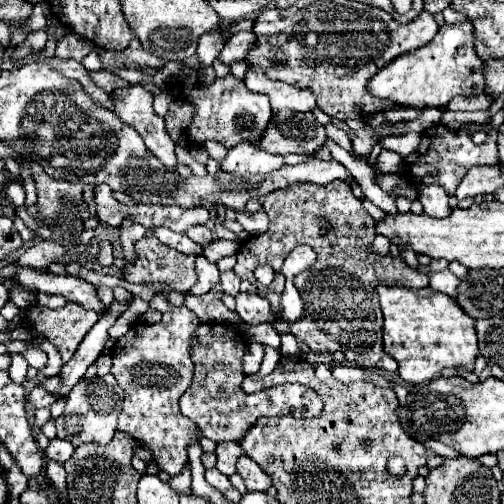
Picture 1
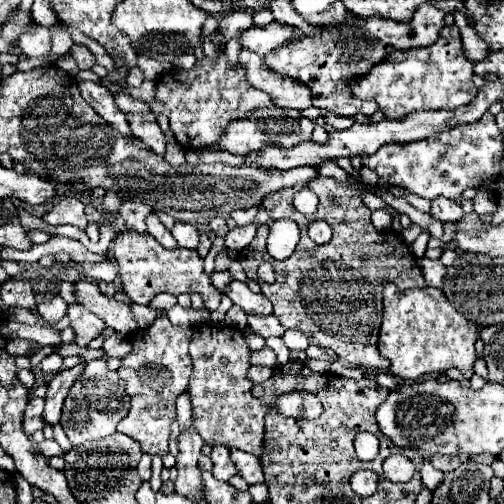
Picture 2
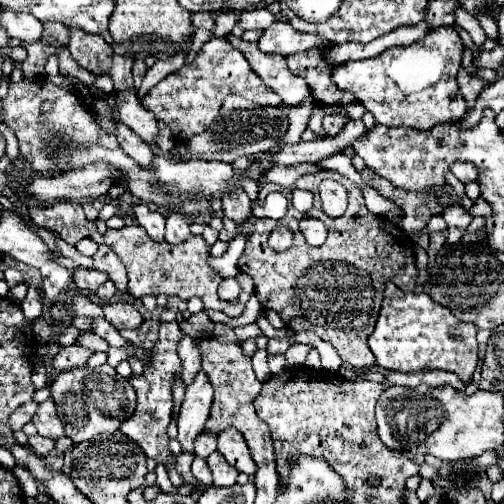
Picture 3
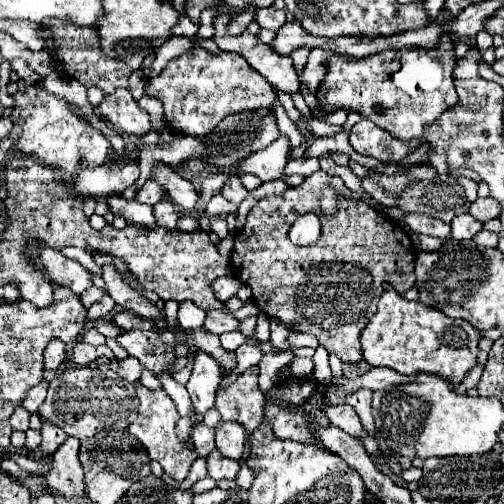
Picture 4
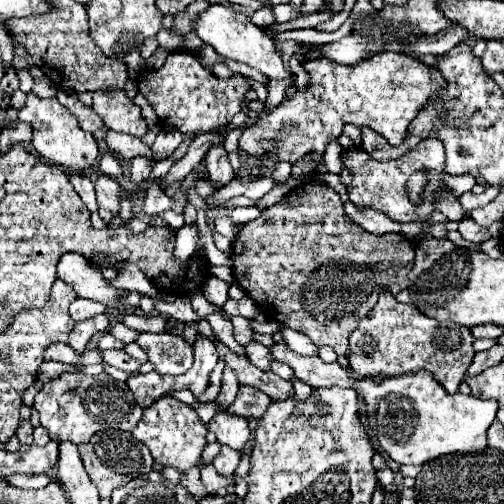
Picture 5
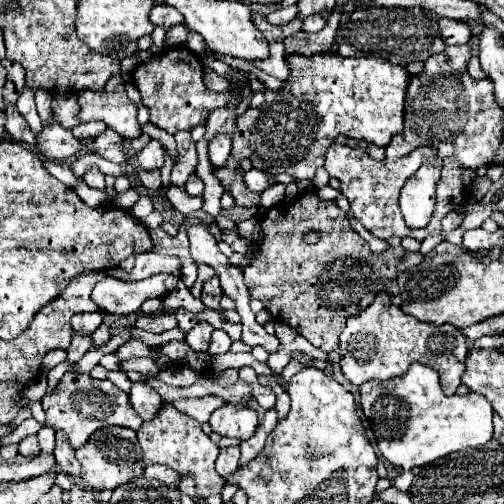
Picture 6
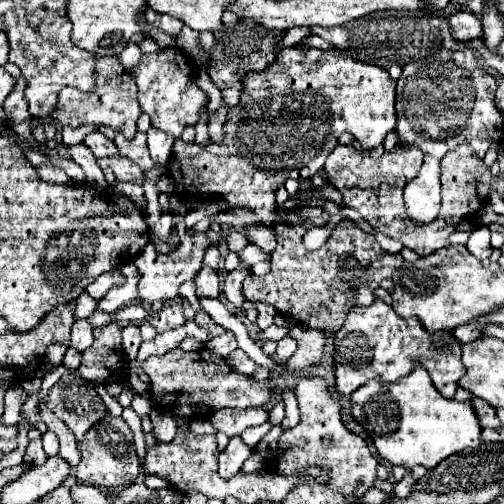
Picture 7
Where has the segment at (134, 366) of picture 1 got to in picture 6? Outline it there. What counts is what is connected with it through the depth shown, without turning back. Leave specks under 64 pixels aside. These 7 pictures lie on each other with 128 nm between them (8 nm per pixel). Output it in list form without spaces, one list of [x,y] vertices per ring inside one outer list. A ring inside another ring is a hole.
[[[162,406],[154,420],[144,422],[142,430],[138,432],[138,442],[144,452],[144,464],[166,464],[168,468],[176,470],[178,474],[190,474],[194,478],[196,490],[200,496],[220,494],[224,488],[224,480],[214,470],[214,462],[218,458],[218,446],[202,432],[200,422],[192,420],[190,416],[178,412],[174,406]]]

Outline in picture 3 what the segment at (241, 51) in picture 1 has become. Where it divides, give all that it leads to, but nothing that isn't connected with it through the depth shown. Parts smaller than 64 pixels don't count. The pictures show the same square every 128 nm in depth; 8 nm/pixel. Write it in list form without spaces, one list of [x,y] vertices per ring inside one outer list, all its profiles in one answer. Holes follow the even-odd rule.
[[[276,22],[272,24],[268,30],[264,30],[262,38],[258,40],[258,48],[270,54],[282,54],[282,56],[290,56],[296,52],[304,52],[310,48],[326,48],[330,46],[328,40],[322,40],[320,36],[314,34],[304,34],[294,30],[292,26],[284,26],[284,22]]]

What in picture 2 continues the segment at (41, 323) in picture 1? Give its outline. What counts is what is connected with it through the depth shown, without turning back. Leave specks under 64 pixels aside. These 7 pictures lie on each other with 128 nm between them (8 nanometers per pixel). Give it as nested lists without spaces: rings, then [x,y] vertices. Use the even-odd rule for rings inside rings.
[[[82,304],[68,306],[68,316],[72,320],[72,328],[76,332],[76,344],[78,346],[88,346],[90,340],[98,338],[106,330],[104,320],[100,320],[96,314],[84,310]]]

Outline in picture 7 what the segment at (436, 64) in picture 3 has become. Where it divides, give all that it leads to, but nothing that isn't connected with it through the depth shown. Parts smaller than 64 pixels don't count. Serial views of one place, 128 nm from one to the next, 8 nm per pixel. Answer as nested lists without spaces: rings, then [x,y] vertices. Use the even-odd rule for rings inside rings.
[[[282,48],[272,66],[260,72],[248,72],[242,78],[240,104],[228,108],[224,140],[220,146],[212,144],[210,140],[204,148],[196,142],[174,142],[168,162],[168,174],[174,182],[174,194],[182,198],[190,194],[196,200],[220,196],[234,204],[244,192],[276,192],[288,178],[312,178],[324,166],[328,152],[336,146],[338,138],[344,132],[350,132],[366,150],[382,144],[386,134],[396,128],[394,96],[396,82],[390,80],[384,68],[354,60],[346,50]]]

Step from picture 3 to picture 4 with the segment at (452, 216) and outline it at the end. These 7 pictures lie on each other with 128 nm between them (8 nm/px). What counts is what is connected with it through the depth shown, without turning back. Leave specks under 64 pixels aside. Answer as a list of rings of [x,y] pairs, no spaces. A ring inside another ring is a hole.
[[[460,214],[452,220],[452,238],[454,240],[472,240],[482,230],[482,222],[470,214]]]

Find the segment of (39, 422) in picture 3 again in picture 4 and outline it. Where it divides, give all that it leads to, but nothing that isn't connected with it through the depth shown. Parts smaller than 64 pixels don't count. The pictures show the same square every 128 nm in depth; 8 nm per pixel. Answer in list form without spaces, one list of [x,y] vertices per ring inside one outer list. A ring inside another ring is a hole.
[[[42,420],[42,428],[40,430],[42,430],[42,444],[40,444],[40,448],[35,450],[26,449],[26,456],[32,458],[32,460],[42,460],[42,458],[52,456],[58,450],[58,446],[68,438],[58,426],[48,424],[46,420]]]

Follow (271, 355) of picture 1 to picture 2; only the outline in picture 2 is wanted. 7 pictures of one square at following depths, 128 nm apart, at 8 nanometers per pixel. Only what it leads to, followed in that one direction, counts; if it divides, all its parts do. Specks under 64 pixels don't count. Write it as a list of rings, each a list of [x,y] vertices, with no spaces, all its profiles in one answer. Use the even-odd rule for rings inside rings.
[[[252,366],[248,370],[248,377],[254,383],[260,384],[269,379],[274,369],[267,366]]]

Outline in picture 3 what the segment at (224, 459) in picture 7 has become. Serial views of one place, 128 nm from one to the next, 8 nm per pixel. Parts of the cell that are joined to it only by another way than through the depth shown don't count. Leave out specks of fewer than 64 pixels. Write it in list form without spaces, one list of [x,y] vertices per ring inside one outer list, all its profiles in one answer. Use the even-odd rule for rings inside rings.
[[[212,452],[208,458],[206,458],[206,464],[210,466],[210,472],[214,476],[214,486],[232,486],[236,484],[236,476],[238,476],[238,470],[232,468],[224,456],[220,456],[220,452]]]

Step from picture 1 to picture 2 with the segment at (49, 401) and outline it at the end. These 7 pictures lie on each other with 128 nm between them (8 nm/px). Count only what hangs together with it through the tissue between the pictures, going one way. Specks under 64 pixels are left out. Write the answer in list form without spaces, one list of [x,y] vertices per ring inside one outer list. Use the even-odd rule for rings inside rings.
[[[30,398],[28,406],[24,408],[24,418],[36,418],[44,410],[44,400],[42,398]]]

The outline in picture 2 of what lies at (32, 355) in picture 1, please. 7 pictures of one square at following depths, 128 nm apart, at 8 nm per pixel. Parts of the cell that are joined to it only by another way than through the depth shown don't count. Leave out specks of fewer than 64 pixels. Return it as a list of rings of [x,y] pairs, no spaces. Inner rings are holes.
[[[50,354],[48,358],[44,358],[40,363],[42,372],[50,372],[50,374],[56,374],[60,370],[64,370],[64,358],[60,354]]]

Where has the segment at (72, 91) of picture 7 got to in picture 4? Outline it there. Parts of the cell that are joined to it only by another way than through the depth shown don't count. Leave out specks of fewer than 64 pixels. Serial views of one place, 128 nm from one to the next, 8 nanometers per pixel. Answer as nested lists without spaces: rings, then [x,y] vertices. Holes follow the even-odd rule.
[[[122,88],[102,98],[98,114],[108,120],[118,132],[128,136],[144,136],[150,130],[148,112],[144,112],[132,98],[132,94]]]

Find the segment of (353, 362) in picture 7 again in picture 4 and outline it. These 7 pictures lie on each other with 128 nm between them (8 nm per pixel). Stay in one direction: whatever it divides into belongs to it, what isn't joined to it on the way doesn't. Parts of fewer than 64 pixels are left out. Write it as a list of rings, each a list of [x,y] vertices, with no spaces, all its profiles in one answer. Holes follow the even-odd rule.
[[[392,288],[382,294],[376,314],[360,334],[362,358],[370,366],[386,366],[404,376],[412,376],[418,372],[436,374],[446,378],[454,388],[476,364],[478,340],[480,332],[476,332],[472,324],[448,318],[440,310],[428,308],[420,302],[408,302]]]

